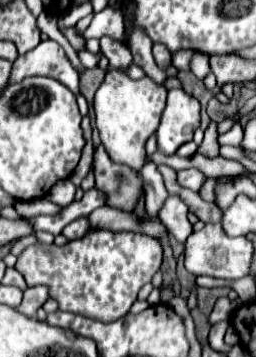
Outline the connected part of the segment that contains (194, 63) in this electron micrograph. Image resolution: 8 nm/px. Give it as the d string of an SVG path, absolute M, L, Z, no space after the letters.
M195 53L189 61L189 69L197 79L205 79L205 75L211 73L209 63L207 63L207 55L205 53Z

